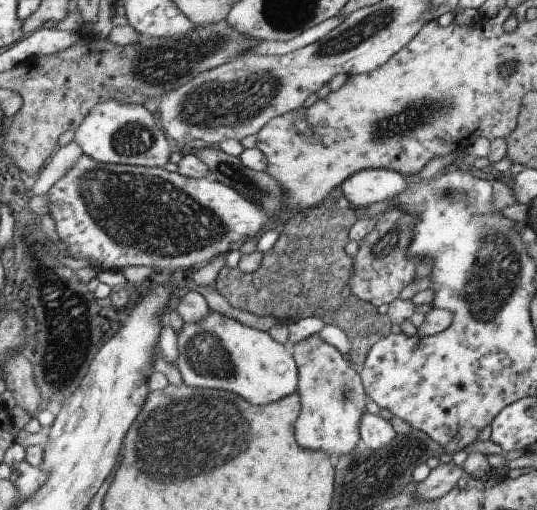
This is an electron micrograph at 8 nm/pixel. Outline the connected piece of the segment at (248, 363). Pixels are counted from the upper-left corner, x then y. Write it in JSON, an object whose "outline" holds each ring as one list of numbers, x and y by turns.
{"outline":[[210,310,201,320,183,321,177,342,177,367,186,385,228,390,256,405,280,402,299,391,300,371,289,345,278,343,268,332,244,325,234,317]]}

